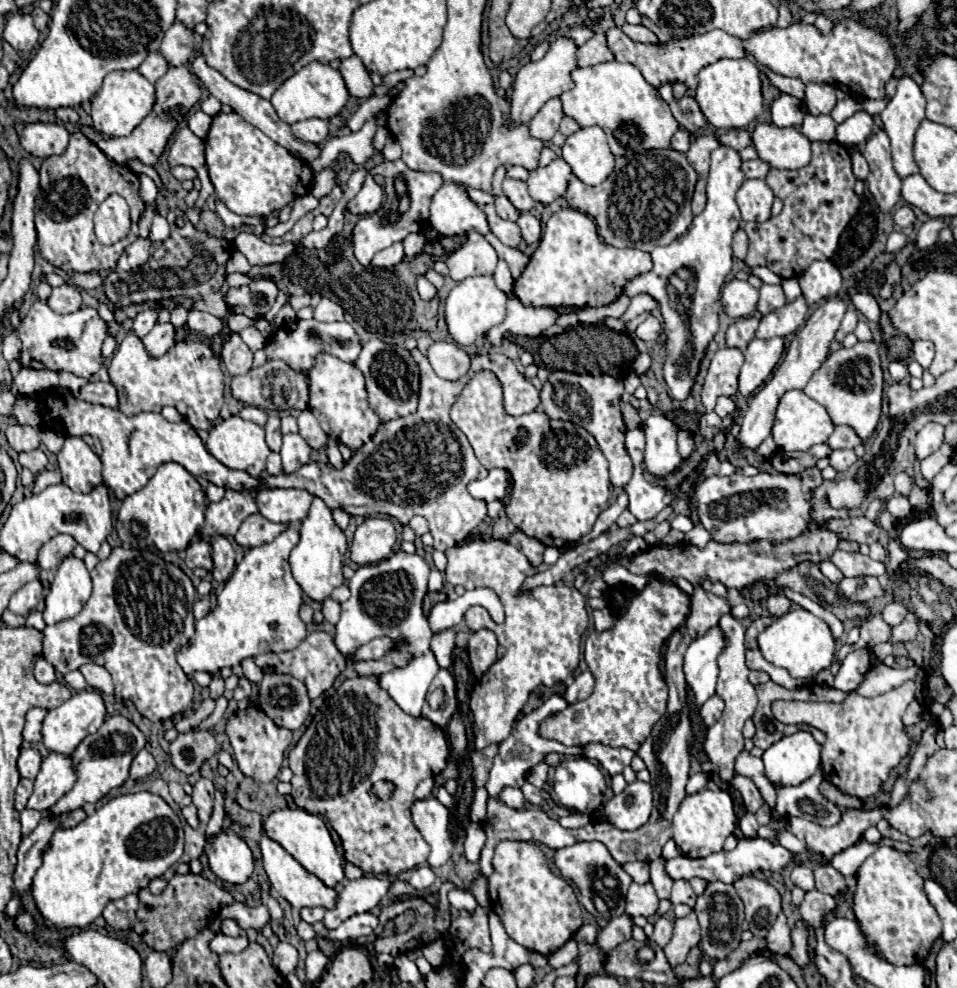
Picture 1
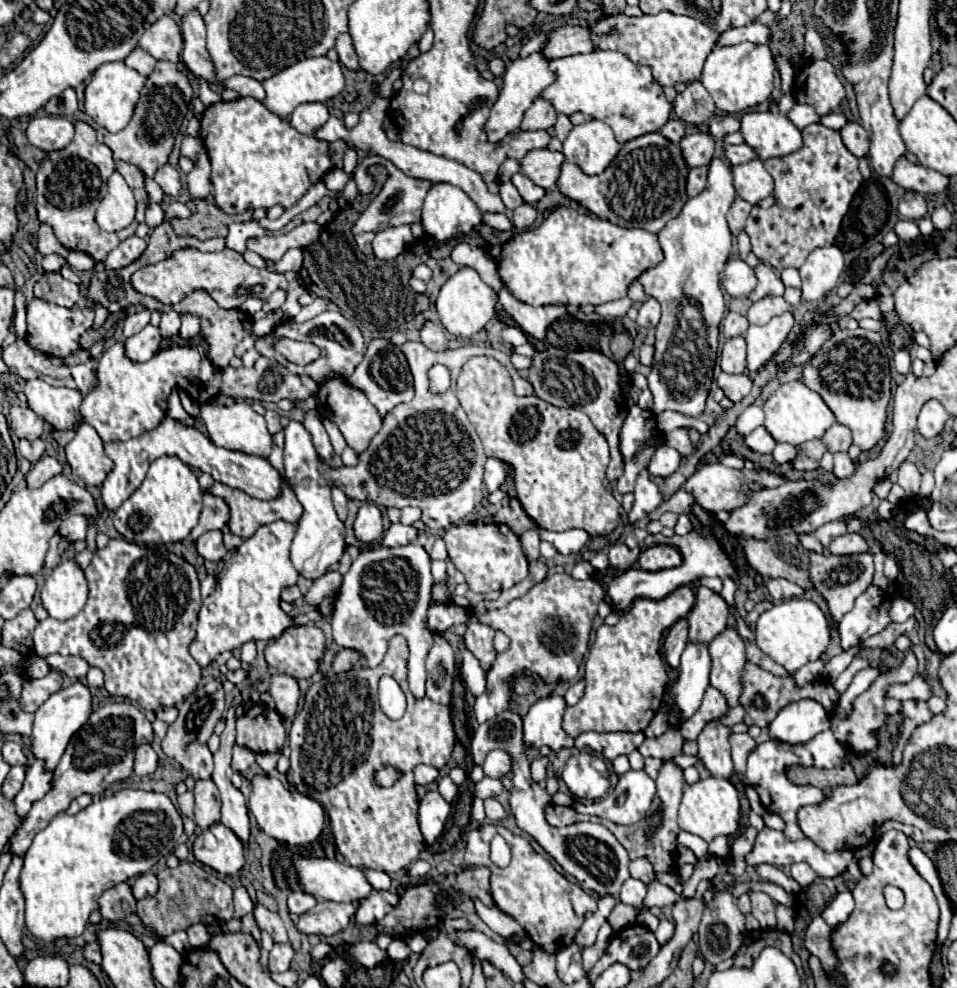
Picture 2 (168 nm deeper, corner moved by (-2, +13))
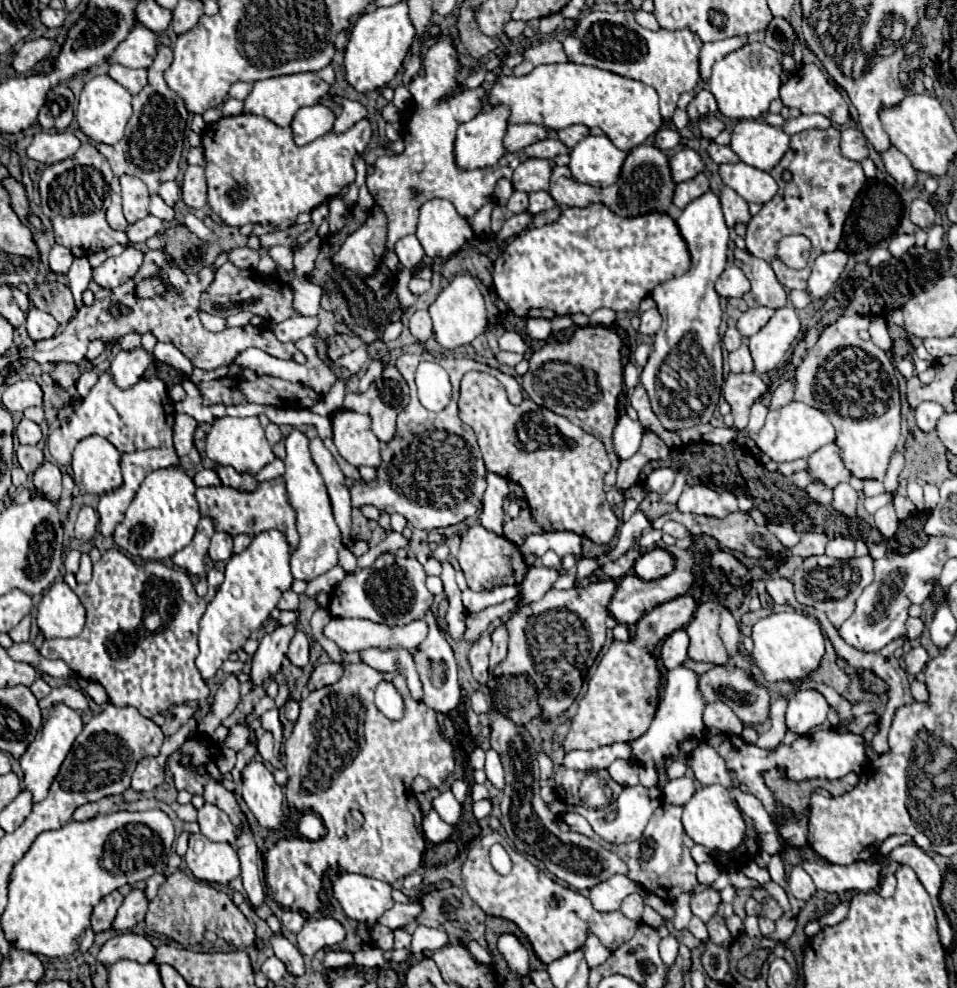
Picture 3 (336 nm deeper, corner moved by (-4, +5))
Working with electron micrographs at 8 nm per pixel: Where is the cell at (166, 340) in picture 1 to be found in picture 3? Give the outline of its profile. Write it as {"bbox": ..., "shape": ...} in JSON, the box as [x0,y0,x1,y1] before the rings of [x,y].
{"bbox":[110,347,152,389],"shape":[[[136,347],[132,351],[122,349],[110,363],[110,373],[114,377],[114,383],[120,389],[132,387],[136,381],[142,379],[150,361],[152,361],[152,353],[148,353],[142,347]]]}

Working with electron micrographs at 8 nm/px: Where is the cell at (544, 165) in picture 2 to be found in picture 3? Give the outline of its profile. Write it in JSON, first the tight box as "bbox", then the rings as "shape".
{"bbox":[512,159,554,193],"shape":[[[526,159],[514,171],[514,177],[512,177],[514,189],[524,193],[546,191],[550,187],[552,167],[554,165],[550,159]]]}

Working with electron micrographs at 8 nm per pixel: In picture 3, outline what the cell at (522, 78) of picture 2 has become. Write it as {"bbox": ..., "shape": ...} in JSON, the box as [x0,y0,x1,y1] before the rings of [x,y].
{"bbox":[454,107,508,169],"shape":[[[492,107],[472,121],[462,123],[456,133],[454,155],[462,169],[492,167],[506,153],[504,135],[508,129],[508,107]]]}

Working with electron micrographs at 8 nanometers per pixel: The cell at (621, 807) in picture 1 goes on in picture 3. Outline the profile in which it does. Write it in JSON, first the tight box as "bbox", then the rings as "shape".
{"bbox":[568,785,662,843],"shape":[[[634,785],[634,787],[624,787],[624,791],[618,795],[618,799],[608,805],[606,809],[586,809],[586,807],[576,807],[576,805],[570,805],[568,811],[574,811],[574,813],[580,813],[582,817],[588,819],[588,823],[592,825],[592,829],[606,841],[610,843],[628,843],[628,841],[636,841],[640,839],[648,819],[652,817],[654,809],[662,803],[662,791],[658,787],[644,787],[644,785]]]}

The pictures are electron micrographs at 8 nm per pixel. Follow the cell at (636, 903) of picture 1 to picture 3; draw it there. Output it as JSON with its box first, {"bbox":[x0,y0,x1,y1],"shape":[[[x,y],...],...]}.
{"bbox":[620,893,644,921],"shape":[[[630,893],[630,895],[622,901],[622,907],[620,907],[620,911],[622,911],[628,919],[634,919],[634,921],[640,921],[642,909],[644,909],[644,901],[642,901],[640,893]]]}

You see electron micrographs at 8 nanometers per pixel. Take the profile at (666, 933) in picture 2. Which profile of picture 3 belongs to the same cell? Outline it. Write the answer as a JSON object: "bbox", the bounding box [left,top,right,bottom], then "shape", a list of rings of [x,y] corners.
{"bbox":[660,935,678,967],"shape":[[[672,935],[664,937],[660,941],[660,957],[662,957],[662,961],[670,967],[674,963],[676,955],[678,955],[678,941],[676,941],[676,937],[672,937]]]}

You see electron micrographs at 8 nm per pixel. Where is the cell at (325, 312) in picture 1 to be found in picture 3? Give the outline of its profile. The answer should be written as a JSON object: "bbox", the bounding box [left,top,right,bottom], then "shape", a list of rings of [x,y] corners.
{"bbox":[272,317,320,341],"shape":[[[292,317],[274,325],[272,331],[280,341],[298,341],[300,337],[314,333],[318,325],[320,325],[318,317]]]}

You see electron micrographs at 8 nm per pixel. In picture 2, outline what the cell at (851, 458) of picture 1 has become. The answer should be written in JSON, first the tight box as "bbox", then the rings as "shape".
{"bbox":[834,453,854,479],"shape":[[[848,453],[834,455],[834,475],[838,479],[848,479],[854,473],[854,463],[850,461]]]}

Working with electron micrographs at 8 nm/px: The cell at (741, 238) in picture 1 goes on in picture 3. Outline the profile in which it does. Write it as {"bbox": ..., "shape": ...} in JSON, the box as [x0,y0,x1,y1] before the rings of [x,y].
{"bbox":[720,187,752,227],"shape":[[[724,187],[720,193],[720,201],[722,201],[722,211],[726,217],[726,225],[728,227],[736,227],[738,223],[748,223],[752,219],[750,211],[748,211],[748,203],[730,187]]]}

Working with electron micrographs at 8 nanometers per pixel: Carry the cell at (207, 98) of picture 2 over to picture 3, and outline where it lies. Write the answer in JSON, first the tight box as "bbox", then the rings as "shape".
{"bbox":[112,27,160,67],"shape":[[[136,27],[124,43],[120,43],[112,55],[112,63],[120,63],[126,67],[150,67],[156,51],[160,47],[160,37],[148,27]]]}

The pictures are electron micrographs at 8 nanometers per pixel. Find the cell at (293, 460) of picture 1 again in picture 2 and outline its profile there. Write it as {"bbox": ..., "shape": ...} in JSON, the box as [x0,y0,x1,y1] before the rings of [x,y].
{"bbox":[284,421,346,579],"shape":[[[290,421],[290,425],[284,429],[284,433],[286,433],[286,445],[284,445],[286,471],[284,471],[284,477],[290,483],[300,505],[304,507],[302,519],[296,527],[298,531],[294,535],[292,547],[290,547],[290,559],[300,575],[304,575],[306,579],[318,579],[328,571],[330,565],[338,563],[342,553],[344,553],[344,547],[346,547],[344,523],[336,517],[336,511],[334,511],[334,505],[330,499],[330,487],[318,471],[320,459],[316,455],[314,445],[312,445],[310,433],[298,421]]]}

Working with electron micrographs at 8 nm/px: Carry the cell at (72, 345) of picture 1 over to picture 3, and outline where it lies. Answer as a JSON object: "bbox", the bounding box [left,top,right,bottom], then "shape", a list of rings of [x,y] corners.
{"bbox":[26,307,58,341],"shape":[[[36,307],[26,313],[26,331],[32,341],[50,339],[56,333],[56,329],[58,329],[58,323],[52,315],[48,315]]]}

